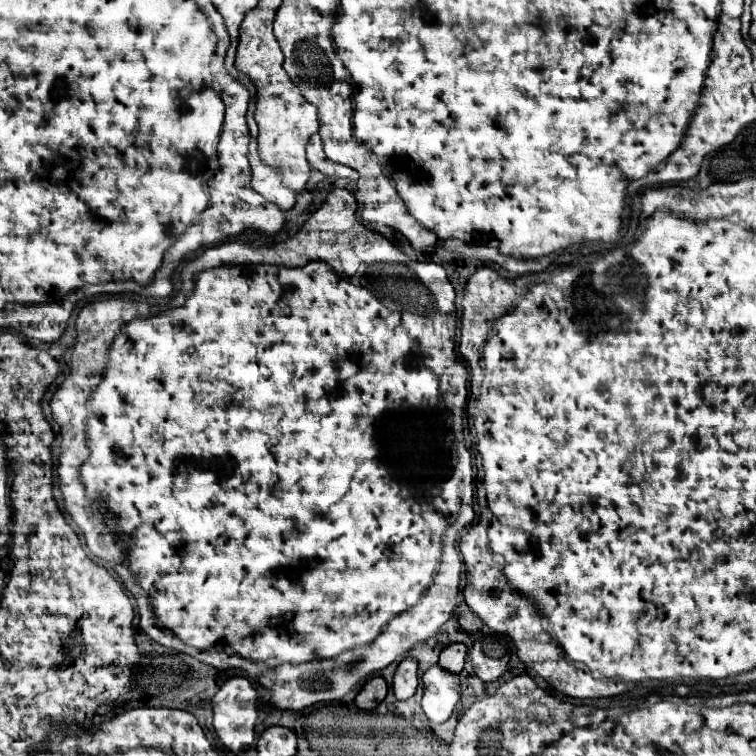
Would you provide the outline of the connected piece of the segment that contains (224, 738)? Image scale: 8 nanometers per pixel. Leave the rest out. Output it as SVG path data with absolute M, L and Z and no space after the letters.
M233 677L233 679L229 679L221 685L221 689L217 691L217 695L211 701L213 713L215 713L215 719L213 719L215 731L221 739L221 743L233 753L247 749L255 741L255 721L257 721L257 715L259 715L257 699L259 699L259 695L253 689L253 685L249 683L249 679Z

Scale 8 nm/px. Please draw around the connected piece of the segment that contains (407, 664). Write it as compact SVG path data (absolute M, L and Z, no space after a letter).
M407 657L399 663L393 677L393 691L397 699L409 699L415 695L419 677L417 677L417 659Z

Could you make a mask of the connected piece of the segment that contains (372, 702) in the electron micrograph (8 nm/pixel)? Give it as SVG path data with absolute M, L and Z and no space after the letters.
M371 677L363 689L357 693L355 697L355 703L359 709L375 709L387 695L387 681L383 677Z

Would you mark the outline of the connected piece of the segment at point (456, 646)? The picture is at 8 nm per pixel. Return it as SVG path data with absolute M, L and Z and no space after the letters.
M453 643L445 647L439 655L439 665L451 673L461 673L467 657L467 647L463 643Z

